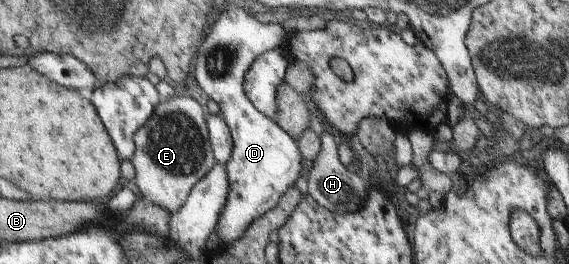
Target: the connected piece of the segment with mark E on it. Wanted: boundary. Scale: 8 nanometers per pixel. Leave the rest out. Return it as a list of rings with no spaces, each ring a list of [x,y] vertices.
[[[177,95],[169,98],[167,102],[159,104],[151,118],[134,134],[135,150],[130,161],[135,168],[135,184],[143,198],[151,204],[155,204],[157,208],[167,210],[170,215],[177,212],[191,196],[192,189],[195,188],[197,182],[201,182],[215,164],[213,150],[211,150],[212,144],[209,144],[209,135],[207,126],[205,126],[203,110],[201,110],[199,102],[195,102],[193,98]]]

